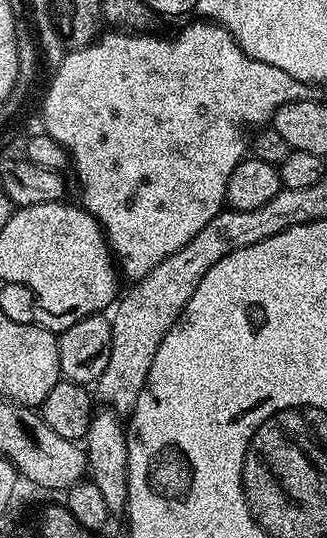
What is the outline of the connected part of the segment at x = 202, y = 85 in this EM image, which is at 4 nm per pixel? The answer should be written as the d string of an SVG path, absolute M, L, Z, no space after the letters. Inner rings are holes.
M197 21L198 23L190 23L183 29L179 35L174 35L171 39L165 39L162 35L150 35L151 33L131 33L121 29L111 30L109 33L103 34L101 37L94 40L93 43L88 44L86 47L76 47L65 52L63 61L58 67L53 68L52 76L50 79L50 88L46 91L46 100L42 103L42 123L44 126L45 134L51 135L56 141L60 141L60 145L66 150L69 162L74 163L74 175L78 178L78 191L82 194L80 198L80 205L87 211L92 218L94 218L102 230L106 233L106 240L110 243L110 249L114 252L115 264L123 276L126 275L130 278L130 281L137 281L143 279L148 273L152 273L152 269L156 265L160 265L165 258L170 257L177 250L184 248L184 245L191 241L192 237L199 233L200 229L204 229L206 225L217 214L220 214L224 209L226 203L226 190L228 189L228 177L232 177L232 169L236 169L236 165L241 163L244 158L244 152L242 152L242 123L262 123L258 125L266 125L273 120L276 112L282 108L286 103L291 103L297 99L305 99L308 95L307 84L296 81L296 77L291 77L289 73L284 73L284 69L276 69L276 65L268 65L264 61L256 61L256 57L248 57L248 53L244 53L244 49L240 49L240 45L232 37L232 33L228 33L228 29L224 29L219 23L213 21Z

